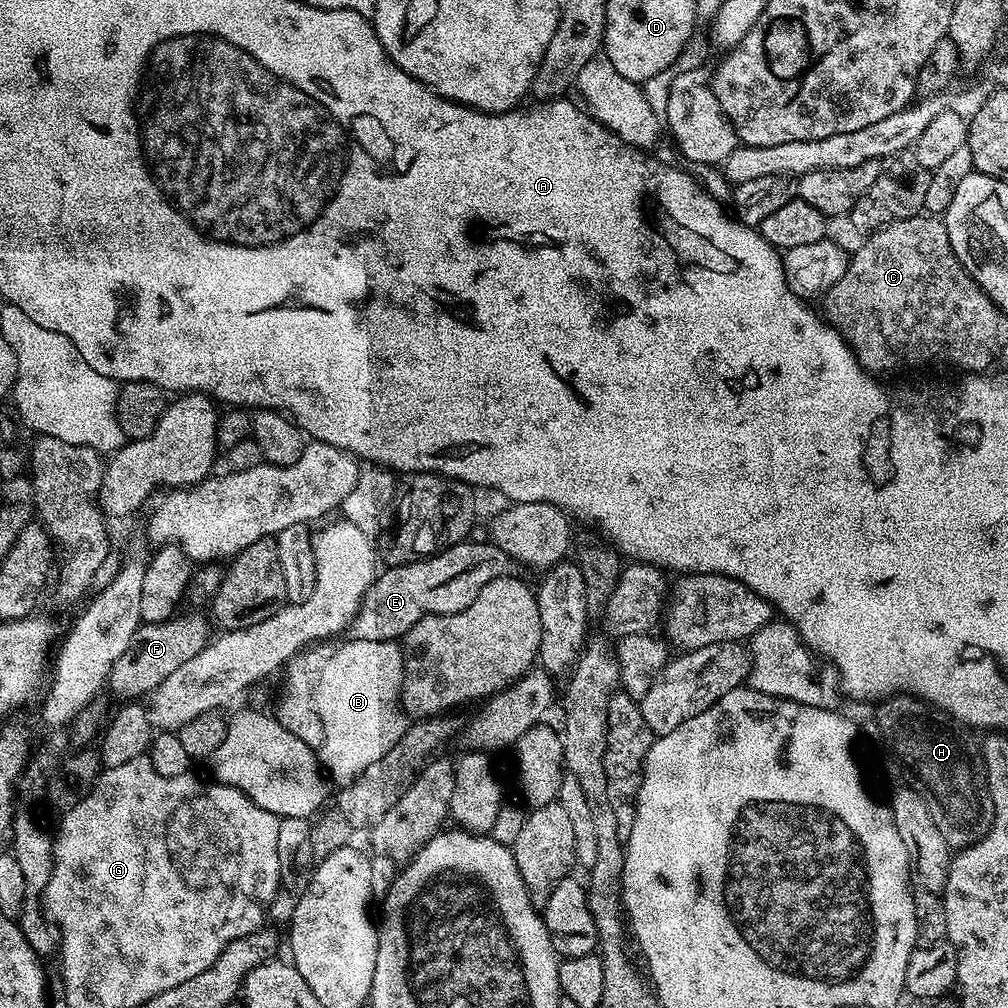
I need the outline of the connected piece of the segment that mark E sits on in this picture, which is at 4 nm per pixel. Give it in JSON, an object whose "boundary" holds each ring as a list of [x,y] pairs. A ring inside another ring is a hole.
{"boundary":[[[475,538],[452,544],[423,560],[385,567],[373,580],[370,590],[366,590],[358,614],[352,619],[351,639],[399,641],[424,616],[445,616],[466,610],[466,606],[478,598],[478,590],[482,590],[486,582],[509,575],[513,568],[513,561],[498,545],[483,544]]]}

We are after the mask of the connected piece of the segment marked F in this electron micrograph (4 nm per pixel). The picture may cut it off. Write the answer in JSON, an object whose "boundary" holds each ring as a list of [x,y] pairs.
{"boundary":[[[188,612],[185,616],[175,615],[163,624],[141,623],[140,628],[134,630],[134,638],[130,638],[130,646],[126,646],[122,658],[114,662],[106,681],[107,687],[112,687],[113,694],[121,696],[119,699],[124,702],[132,702],[155,692],[159,684],[170,678],[174,670],[178,670],[178,666],[190,662],[194,654],[198,654],[207,646],[210,639],[209,617],[205,616],[200,612]]]}

